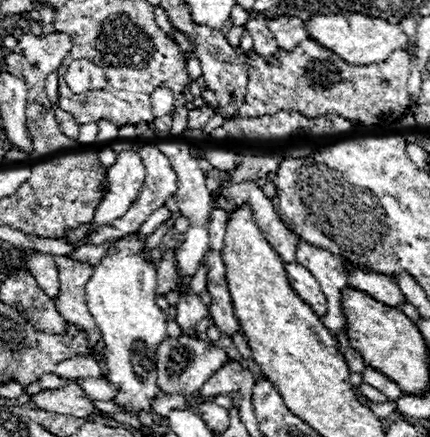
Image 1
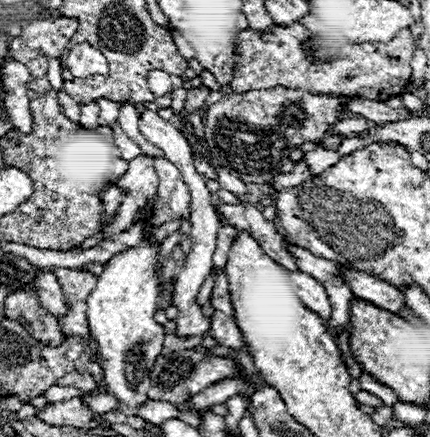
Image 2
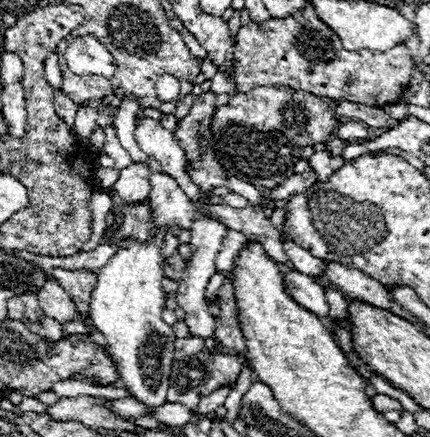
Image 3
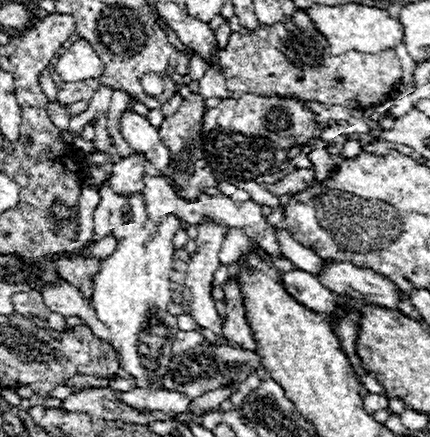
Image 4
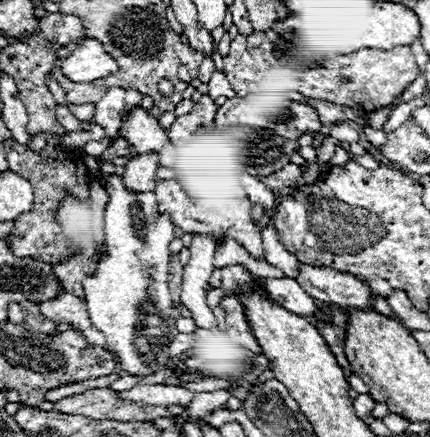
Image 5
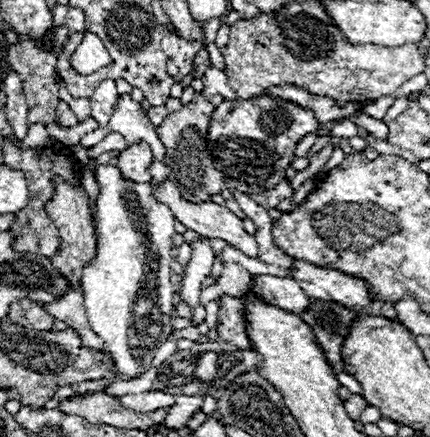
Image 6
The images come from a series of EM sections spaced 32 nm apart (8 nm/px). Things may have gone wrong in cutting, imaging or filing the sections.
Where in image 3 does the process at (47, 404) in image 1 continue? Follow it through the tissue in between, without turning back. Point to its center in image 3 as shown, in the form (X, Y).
(89, 411)

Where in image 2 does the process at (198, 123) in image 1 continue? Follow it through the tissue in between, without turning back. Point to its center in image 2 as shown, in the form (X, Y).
(195, 100)

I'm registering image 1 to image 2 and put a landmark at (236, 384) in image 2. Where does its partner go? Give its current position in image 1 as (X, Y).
(235, 374)

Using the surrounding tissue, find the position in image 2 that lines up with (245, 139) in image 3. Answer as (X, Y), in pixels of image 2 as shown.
(238, 137)

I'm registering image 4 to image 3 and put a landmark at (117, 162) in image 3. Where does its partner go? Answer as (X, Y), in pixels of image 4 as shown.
(108, 159)

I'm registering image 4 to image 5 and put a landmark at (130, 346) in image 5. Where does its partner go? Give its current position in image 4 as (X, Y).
(134, 346)

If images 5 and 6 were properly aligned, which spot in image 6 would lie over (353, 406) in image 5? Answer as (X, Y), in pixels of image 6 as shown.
(345, 406)

